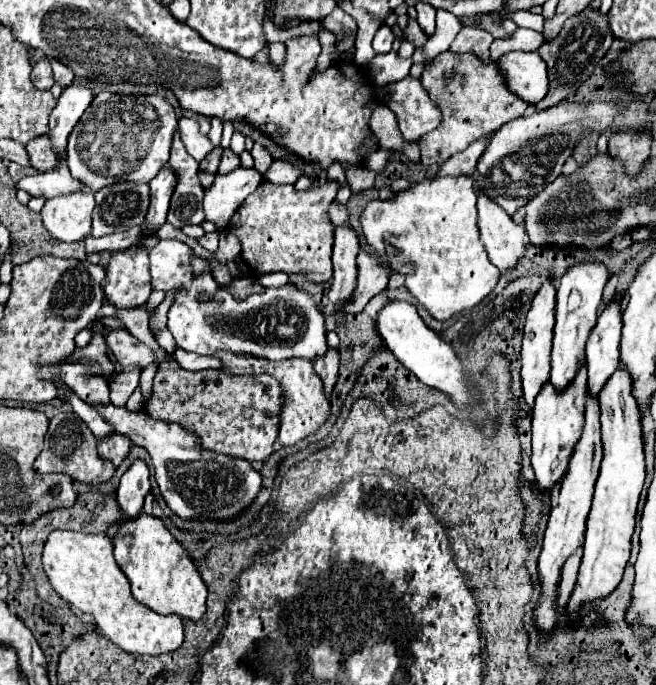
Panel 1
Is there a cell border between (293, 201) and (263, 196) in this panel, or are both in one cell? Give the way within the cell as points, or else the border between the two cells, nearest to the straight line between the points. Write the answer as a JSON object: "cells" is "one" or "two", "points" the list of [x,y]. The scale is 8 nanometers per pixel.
{"cells":"one","points":[[278,201]]}

